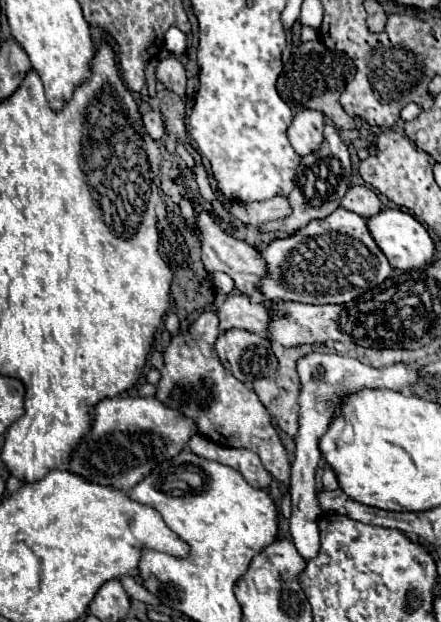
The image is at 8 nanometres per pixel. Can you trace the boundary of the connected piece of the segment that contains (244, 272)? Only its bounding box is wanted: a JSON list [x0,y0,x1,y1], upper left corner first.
[190,197,266,297]

